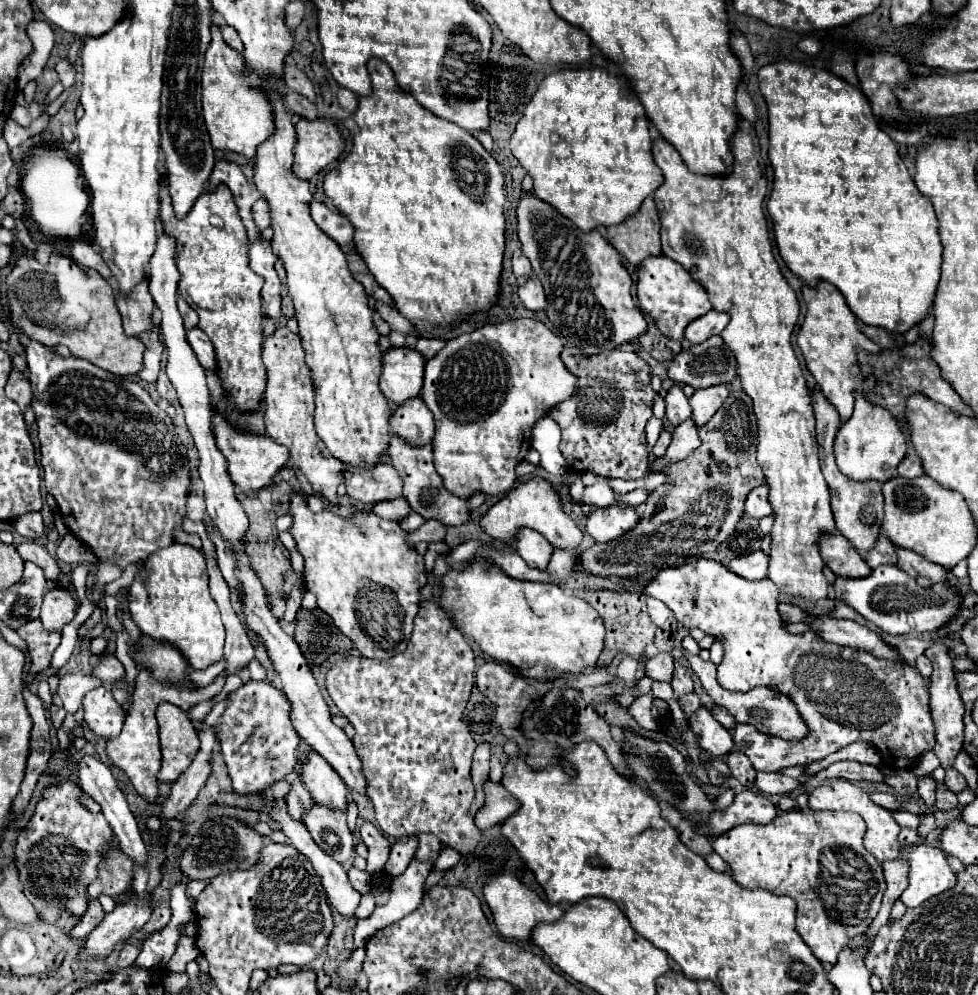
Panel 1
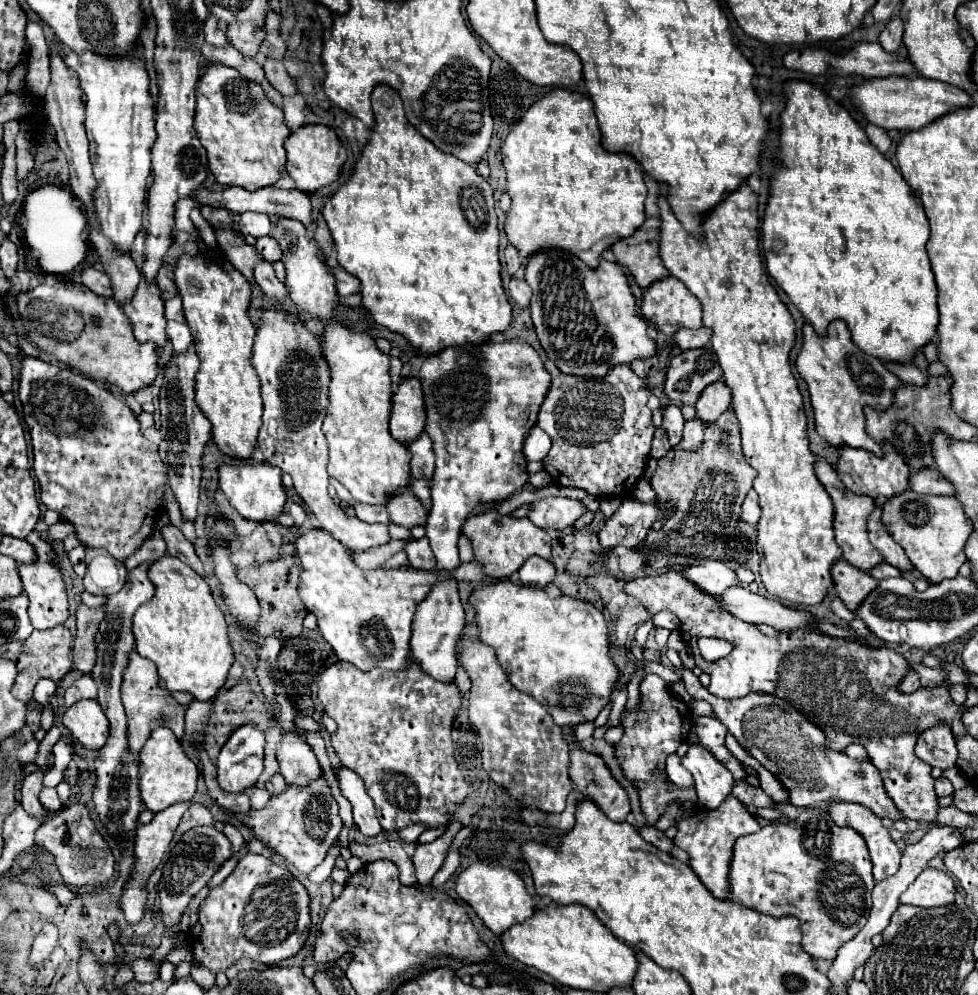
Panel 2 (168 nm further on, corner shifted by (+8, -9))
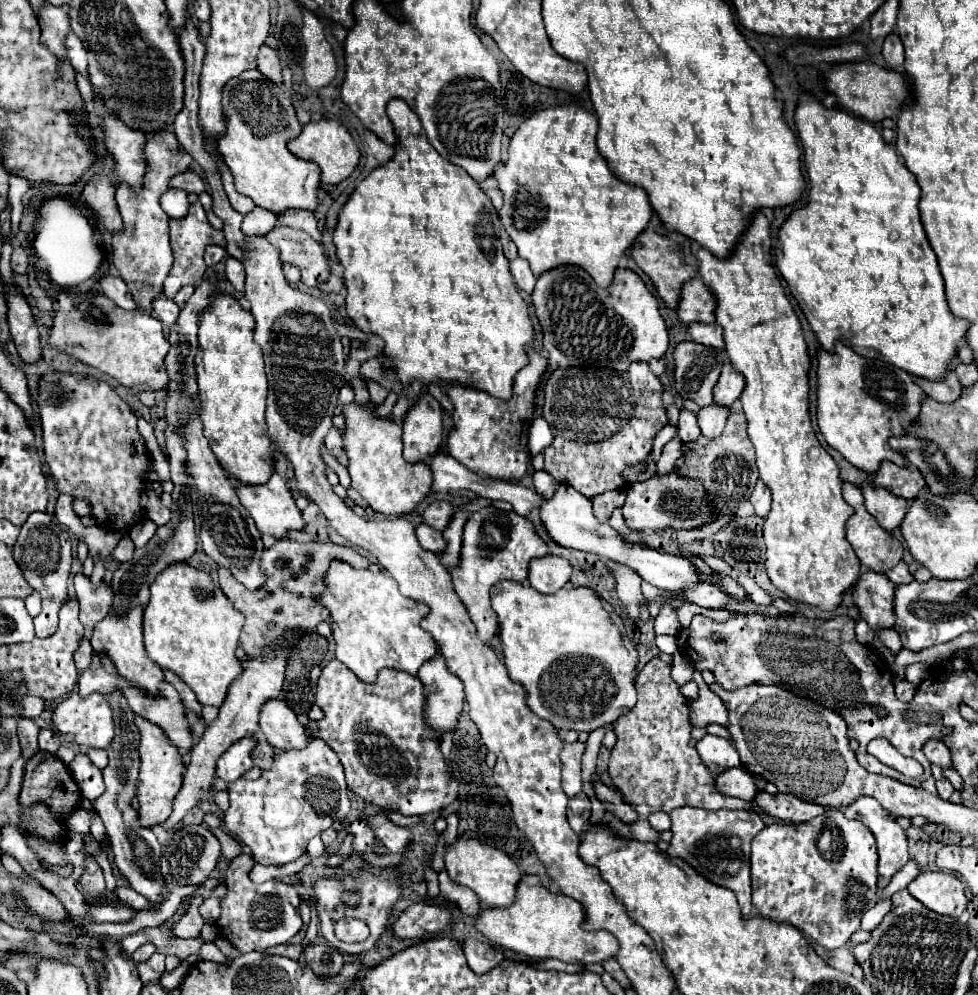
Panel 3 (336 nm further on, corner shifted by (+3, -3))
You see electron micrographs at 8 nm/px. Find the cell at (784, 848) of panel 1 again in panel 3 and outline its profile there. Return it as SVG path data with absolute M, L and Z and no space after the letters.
M829 809L825 815L815 817L809 823L801 823L801 825L791 825L791 823L767 825L751 843L751 879L753 879L753 907L761 917L799 927L809 939L823 945L825 949L843 947L849 941L849 937L859 929L859 923L861 923L861 917L865 915L865 911L877 903L877 845L875 845L875 837L863 823L859 823L855 819L847 819L837 809Z

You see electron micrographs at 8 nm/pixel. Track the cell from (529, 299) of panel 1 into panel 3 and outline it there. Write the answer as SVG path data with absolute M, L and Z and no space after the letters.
M521 257L509 261L509 269L511 269L511 275L515 279L515 285L525 291L525 293L533 293L535 289L535 283L537 283L537 277L531 273L527 261L523 261Z

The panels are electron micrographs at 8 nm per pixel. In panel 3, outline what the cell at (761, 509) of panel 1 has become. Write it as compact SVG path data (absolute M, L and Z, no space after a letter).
M761 479L757 481L757 485L755 485L755 489L753 489L749 501L753 503L755 513L757 513L759 517L765 517L765 515L769 513L769 507L771 507L771 491L767 489L767 485L765 485Z

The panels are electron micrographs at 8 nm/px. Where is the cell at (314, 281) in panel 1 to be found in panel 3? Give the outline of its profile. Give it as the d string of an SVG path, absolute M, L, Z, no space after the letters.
M357 403L345 405L347 429L343 433L343 445L349 457L351 487L359 491L369 507L383 515L407 515L431 493L431 469L425 463L409 465L401 455L401 423L389 419L377 419L373 413L375 405L361 407Z

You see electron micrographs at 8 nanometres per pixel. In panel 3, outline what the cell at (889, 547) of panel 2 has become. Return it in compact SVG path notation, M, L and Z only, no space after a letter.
M871 477L861 485L861 491L867 511L879 521L879 525L883 525L883 529L895 531L905 517L907 501L901 497L893 497L887 489L875 485Z

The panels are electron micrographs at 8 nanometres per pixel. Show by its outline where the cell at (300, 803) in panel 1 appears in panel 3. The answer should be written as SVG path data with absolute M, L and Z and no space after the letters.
M259 737L259 739L257 739L257 747L253 749L253 761L255 761L261 769L265 769L265 767L269 767L269 765L273 763L273 753L275 753L273 745L271 745L269 741L265 741L263 737Z

